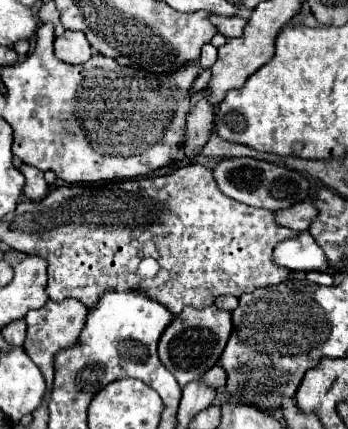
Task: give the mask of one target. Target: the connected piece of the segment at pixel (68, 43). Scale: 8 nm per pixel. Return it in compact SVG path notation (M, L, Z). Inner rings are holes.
M65 31L55 39L55 55L65 63L85 63L91 59L93 51L83 31Z

